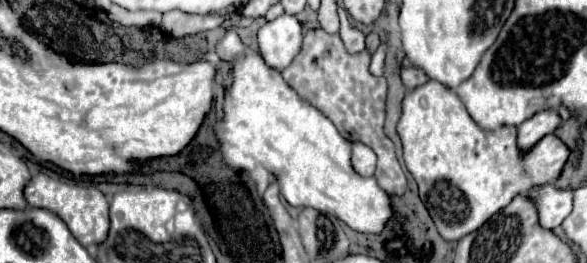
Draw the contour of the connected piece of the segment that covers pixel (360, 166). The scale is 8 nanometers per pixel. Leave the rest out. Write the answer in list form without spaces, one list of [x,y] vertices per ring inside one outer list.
[[[353,143],[353,169],[359,175],[371,177],[375,173],[375,165],[377,165],[375,151],[363,143]]]

